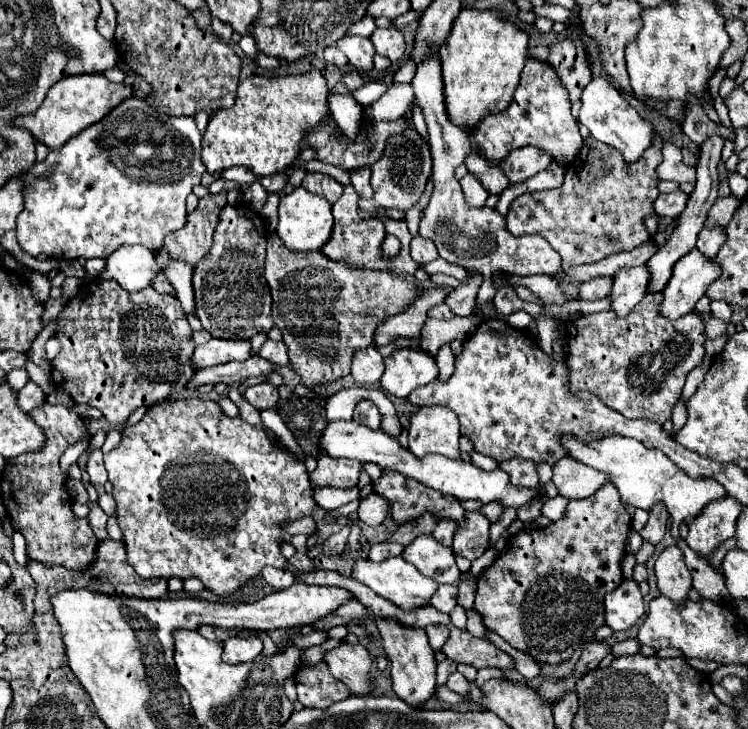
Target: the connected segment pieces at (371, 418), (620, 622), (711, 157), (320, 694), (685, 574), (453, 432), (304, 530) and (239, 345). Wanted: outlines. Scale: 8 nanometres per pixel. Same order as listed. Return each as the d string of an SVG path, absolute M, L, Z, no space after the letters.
M362 399L354 409L354 421L360 425L366 425L370 429L378 429L380 427L378 407L370 399Z
M624 579L622 585L618 585L608 597L604 599L606 605L606 625L614 631L626 631L630 629L644 613L642 593L638 589L638 583L634 579Z
M714 135L714 137L708 137L702 145L700 145L700 161L698 161L698 167L696 167L696 173L698 173L698 181L696 181L696 189L692 191L690 195L690 201L688 201L688 207L686 211L680 215L678 219L678 227L672 231L672 235L668 237L668 241L656 251L656 255L652 255L652 259L646 263L648 265L648 271L652 271L652 281L650 281L650 287L648 287L648 293L652 291L662 291L672 275L672 267L674 263L686 255L688 251L692 251L696 247L696 237L708 217L708 211L710 207L714 205L716 197L718 197L718 163L720 163L720 153L724 149L724 137L720 135Z
M322 663L312 669L306 669L306 667L298 669L294 679L298 689L298 701L304 707L326 709L350 695L348 687L342 681L334 679L328 673L328 667L324 667Z
M676 545L666 547L656 559L654 571L660 593L674 599L676 603L684 603L688 589L692 587L692 577L690 571L686 569L684 553L680 551L680 547Z
M424 407L418 409L408 427L408 443L410 451L416 457L424 457L428 453L440 453L450 459L460 459L460 423L456 413L444 407Z
M308 515L308 517L300 519L300 521L292 521L292 525L288 525L288 537L298 535L298 533L310 537L314 531L316 531L316 521L314 521L312 515Z
M212 337L208 343L198 345L192 361L198 365L196 369L228 363L228 361L244 361L252 357L250 339L218 339Z

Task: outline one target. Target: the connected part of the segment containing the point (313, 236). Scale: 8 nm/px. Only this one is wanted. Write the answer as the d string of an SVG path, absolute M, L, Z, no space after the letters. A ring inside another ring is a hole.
M298 187L290 193L286 193L280 201L278 207L278 237L284 241L284 245L292 251L318 251L322 249L330 237L332 237L332 229L334 229L334 215L332 215L332 205L328 201L324 201L322 197L306 191L304 187Z

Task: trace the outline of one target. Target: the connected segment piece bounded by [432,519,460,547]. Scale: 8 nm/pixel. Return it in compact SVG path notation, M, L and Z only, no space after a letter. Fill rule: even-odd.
M444 519L444 521L440 521L440 523L436 525L432 537L436 537L436 541L440 541L442 545L448 545L448 547L450 547L452 537L454 537L454 533L458 531L458 527L460 527L458 521L448 521L448 519Z

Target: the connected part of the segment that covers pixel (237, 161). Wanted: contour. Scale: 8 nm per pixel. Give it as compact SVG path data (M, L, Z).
M320 71L292 77L252 75L238 85L232 109L218 109L202 137L202 163L208 173L244 165L264 177L286 169L300 153L302 135L328 115L328 89Z

